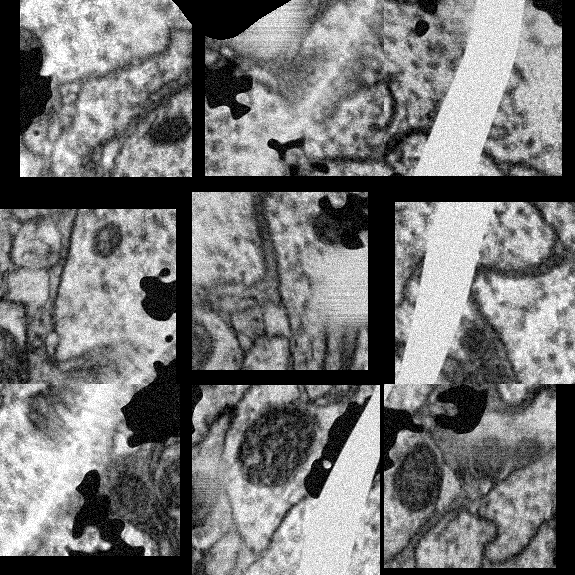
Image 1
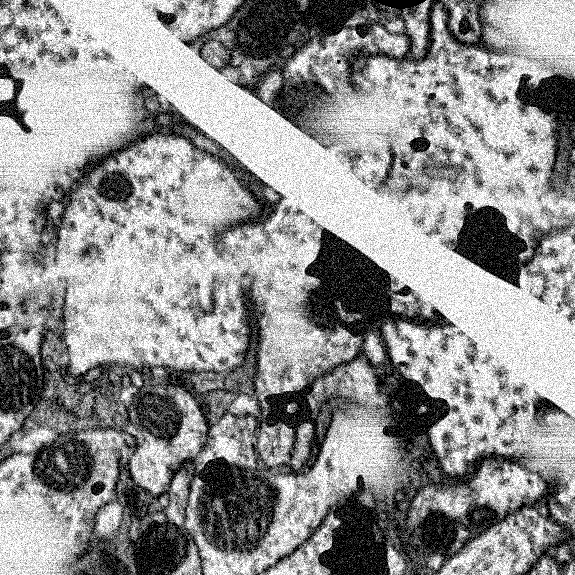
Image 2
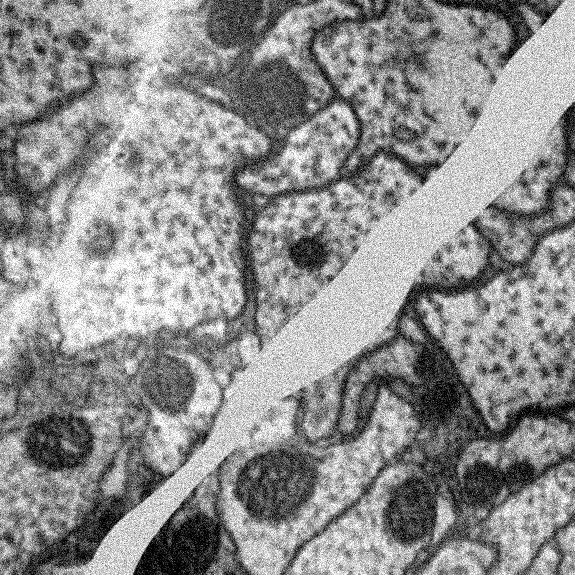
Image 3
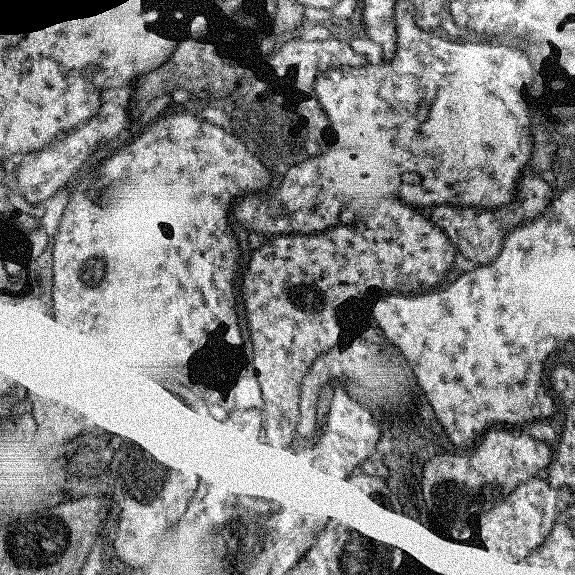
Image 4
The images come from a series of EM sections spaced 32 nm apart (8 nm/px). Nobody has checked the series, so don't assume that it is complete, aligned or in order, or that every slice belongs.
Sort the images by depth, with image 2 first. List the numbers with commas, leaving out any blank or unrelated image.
2, 1, 3, 4

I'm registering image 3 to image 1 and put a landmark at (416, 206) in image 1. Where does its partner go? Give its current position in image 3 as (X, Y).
(361, 202)

